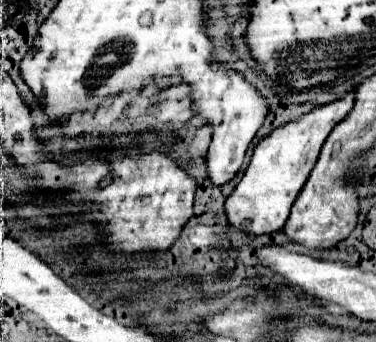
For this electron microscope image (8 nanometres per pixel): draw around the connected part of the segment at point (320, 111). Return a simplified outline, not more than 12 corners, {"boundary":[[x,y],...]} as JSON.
{"boundary":[[353,92],[255,146],[225,202],[229,224],[281,230]]}

